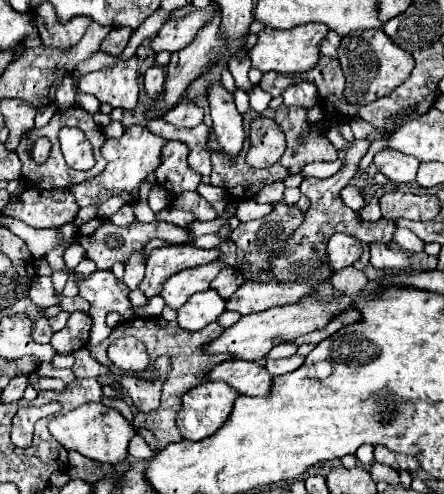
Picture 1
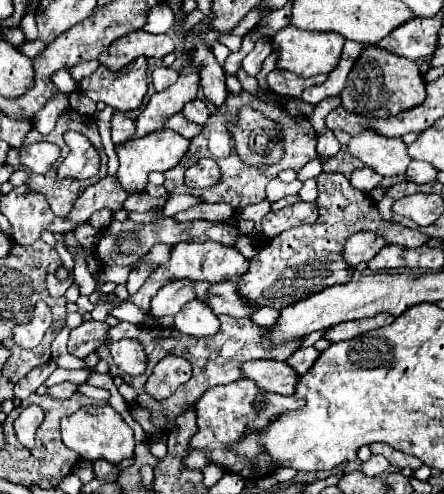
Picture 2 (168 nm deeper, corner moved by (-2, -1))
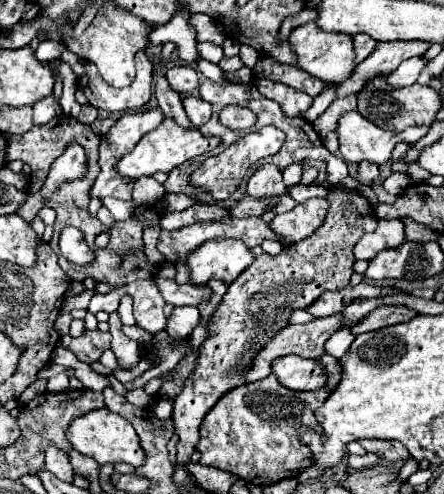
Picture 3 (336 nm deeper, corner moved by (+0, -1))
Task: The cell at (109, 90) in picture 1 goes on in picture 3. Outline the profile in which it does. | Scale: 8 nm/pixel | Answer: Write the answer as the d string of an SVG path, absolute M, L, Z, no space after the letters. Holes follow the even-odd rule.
M145 51L137 53L135 63L137 63L137 77L125 89L115 89L115 87L107 85L99 77L97 67L93 63L85 63L85 77L87 79L85 79L85 85L83 85L83 79L79 79L79 85L81 85L81 91L87 95L89 105L99 107L109 113L123 113L127 109L141 109L143 105L147 105L151 99L153 65L147 59Z

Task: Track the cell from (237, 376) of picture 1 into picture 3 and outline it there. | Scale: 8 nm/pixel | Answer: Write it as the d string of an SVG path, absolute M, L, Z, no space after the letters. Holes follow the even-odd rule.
M287 355L273 361L273 373L279 377L281 385L293 391L313 391L327 383L323 365L317 359L301 359L297 355Z

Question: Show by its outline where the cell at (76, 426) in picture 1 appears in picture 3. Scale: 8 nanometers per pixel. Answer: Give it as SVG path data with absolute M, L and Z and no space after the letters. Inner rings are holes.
M107 407L89 411L87 415L73 419L69 425L69 431L67 431L67 439L71 441L73 449L95 459L99 465L125 461L125 463L131 463L133 467L141 467L145 461L145 451L139 445L139 437L135 433L133 425L125 417L109 411Z

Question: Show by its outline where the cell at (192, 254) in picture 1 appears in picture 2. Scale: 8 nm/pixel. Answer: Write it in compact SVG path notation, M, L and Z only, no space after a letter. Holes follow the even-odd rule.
M205 241L205 243L183 243L183 245L175 245L171 249L171 259L165 263L165 265L159 265L151 275L149 279L145 281L145 285L129 297L129 301L133 301L135 305L139 305L141 309L149 309L149 303L151 303L151 297L167 283L175 281L175 279L191 279L191 281L209 281L209 283L221 283L225 279L231 279L231 277L241 277L245 271L247 271L247 265L249 261L233 247L227 247L227 245L221 245L221 243L215 243L215 241Z

